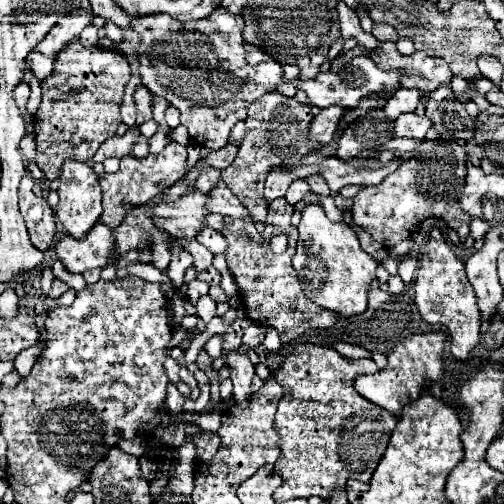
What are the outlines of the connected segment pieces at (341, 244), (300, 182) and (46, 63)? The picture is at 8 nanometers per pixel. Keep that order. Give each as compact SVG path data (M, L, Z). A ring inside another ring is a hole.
M308 205L302 211L300 237L292 259L304 293L324 309L332 309L342 317L364 313L368 303L368 285L376 277L378 261L368 255L346 223L332 223L320 205Z
M296 179L296 181L288 187L288 191L286 191L286 201L288 201L290 205L296 205L296 203L304 197L306 191L310 191L308 183L306 183L304 179Z
M30 55L28 61L30 61L30 67L32 67L34 75L38 75L40 81L46 79L52 73L52 67L54 67L54 61L52 59L42 57L42 55Z

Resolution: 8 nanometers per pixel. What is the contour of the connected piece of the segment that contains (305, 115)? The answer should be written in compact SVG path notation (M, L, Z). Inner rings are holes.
M270 91L256 99L248 107L246 119L246 137L238 149L236 159L230 167L222 171L222 181L230 187L230 191L250 209L254 221L266 219L266 203L264 203L264 181L266 173L274 165L298 163L306 153L318 149L318 143L308 139L308 123L314 117L312 105L298 103L292 97L286 97L278 91Z

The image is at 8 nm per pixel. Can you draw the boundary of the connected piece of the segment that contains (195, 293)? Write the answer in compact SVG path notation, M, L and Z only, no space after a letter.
M194 279L194 281L190 281L190 283L188 283L188 289L186 289L186 299L190 301L190 305L194 305L194 307L196 307L198 299L200 299L202 295L206 295L206 293L208 293L208 289L210 289L210 285L208 285L208 283Z

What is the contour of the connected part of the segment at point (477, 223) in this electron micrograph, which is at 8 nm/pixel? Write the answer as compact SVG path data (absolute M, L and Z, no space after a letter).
M472 217L472 221L470 221L470 235L474 239L480 239L480 237L484 237L486 231L488 231L488 223L478 219L478 217Z

